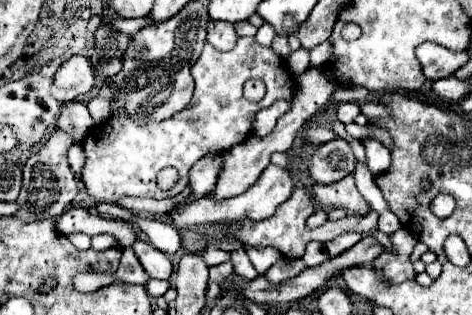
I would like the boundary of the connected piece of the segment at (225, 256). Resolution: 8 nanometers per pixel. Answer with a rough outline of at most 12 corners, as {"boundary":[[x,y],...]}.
{"boundary":[[208,246],[204,260],[208,266],[230,260],[230,252]]}

